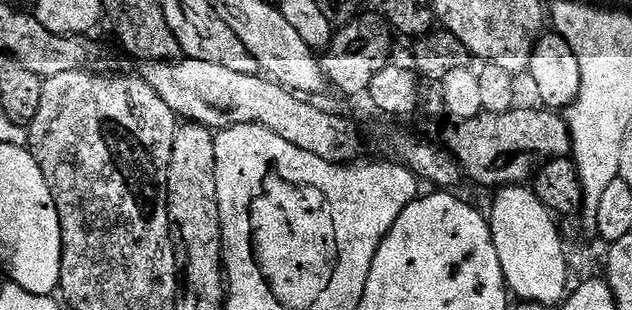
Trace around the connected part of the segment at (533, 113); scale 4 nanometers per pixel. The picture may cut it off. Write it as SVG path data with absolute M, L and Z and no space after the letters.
M515 106L506 113L483 111L452 126L456 128L449 130L446 148L469 181L473 180L491 190L520 186L531 181L549 160L557 160L571 153L572 135L567 119L559 111L535 107Z

